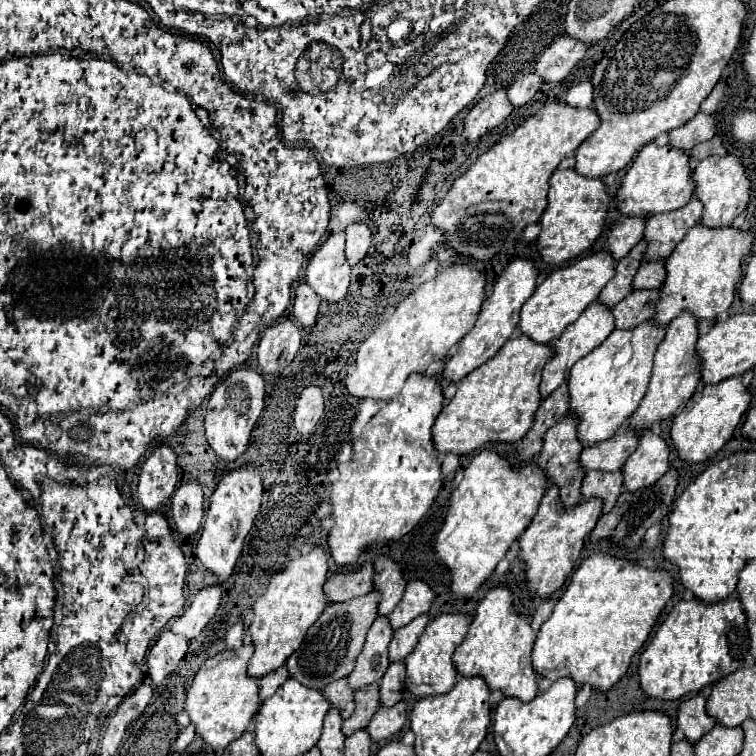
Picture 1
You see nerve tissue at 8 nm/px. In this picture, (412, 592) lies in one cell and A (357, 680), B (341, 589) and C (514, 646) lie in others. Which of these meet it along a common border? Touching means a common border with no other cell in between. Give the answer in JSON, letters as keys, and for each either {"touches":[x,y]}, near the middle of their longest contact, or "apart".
{"A":{"touches":[389,623]},"B":"apart","C":"apart"}

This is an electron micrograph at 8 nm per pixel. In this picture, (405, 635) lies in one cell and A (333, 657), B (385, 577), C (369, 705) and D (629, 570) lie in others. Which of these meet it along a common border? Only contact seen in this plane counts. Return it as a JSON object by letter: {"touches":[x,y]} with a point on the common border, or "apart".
{"A":"apart","B":"apart","C":"apart","D":"apart"}

